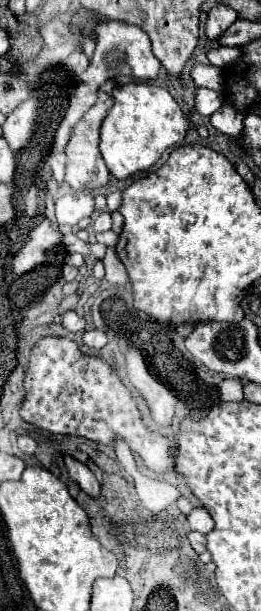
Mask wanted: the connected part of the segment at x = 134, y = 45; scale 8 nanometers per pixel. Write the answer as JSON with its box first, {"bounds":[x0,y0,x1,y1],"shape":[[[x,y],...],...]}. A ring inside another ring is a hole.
{"bounds":[55,20,161,154],"shape":[[[103,20],[97,28],[95,28],[95,52],[91,58],[89,68],[79,76],[79,86],[75,88],[73,96],[69,98],[69,112],[65,116],[65,120],[59,124],[57,134],[55,134],[55,152],[63,154],[63,146],[69,140],[69,132],[71,128],[79,122],[79,118],[85,114],[85,110],[89,110],[89,106],[93,104],[93,100],[97,100],[97,90],[103,82],[107,82],[109,78],[115,76],[133,76],[139,80],[155,80],[157,72],[159,72],[161,64],[157,62],[157,58],[151,52],[151,40],[147,36],[145,30],[127,24],[127,22],[117,22],[117,20]]]}

